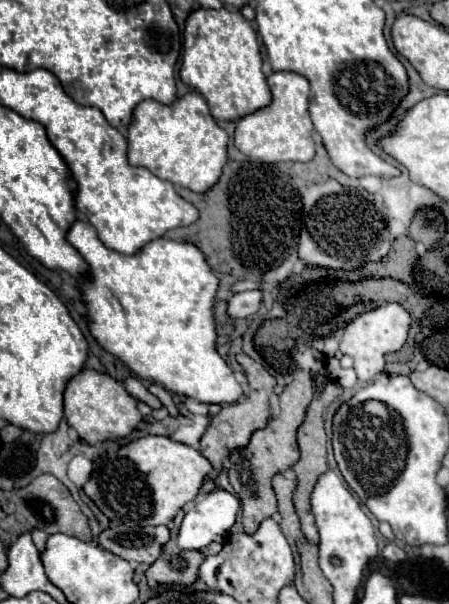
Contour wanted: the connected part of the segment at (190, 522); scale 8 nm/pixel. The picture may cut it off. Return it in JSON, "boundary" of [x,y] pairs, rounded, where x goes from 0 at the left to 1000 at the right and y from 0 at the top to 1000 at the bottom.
{"boundary":[[[474,811],[430,844],[416,844],[399,871],[394,901],[408,911],[448,911],[470,897],[497,897],[532,844],[532,828],[506,811]]]}

